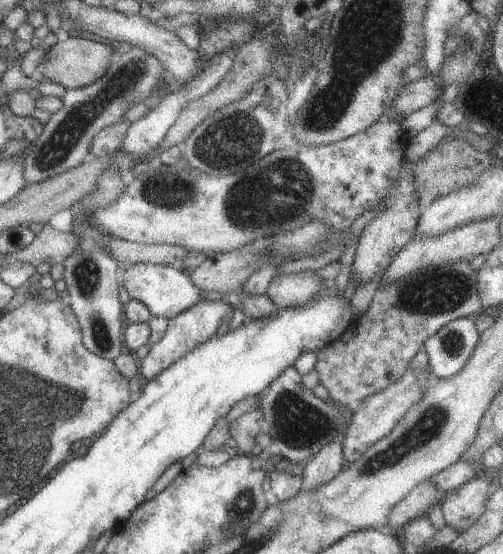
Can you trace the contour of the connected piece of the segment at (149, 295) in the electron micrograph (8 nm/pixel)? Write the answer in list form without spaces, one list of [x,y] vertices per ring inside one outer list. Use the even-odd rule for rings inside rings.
[[[131,265],[123,269],[123,287],[129,295],[131,301],[139,301],[141,305],[147,307],[147,311],[153,317],[163,317],[163,319],[173,319],[185,309],[191,309],[193,305],[199,305],[201,301],[215,299],[215,295],[203,293],[197,289],[187,271],[179,267],[167,267],[167,265]]]

